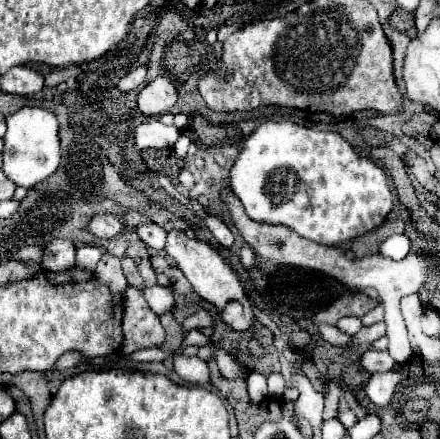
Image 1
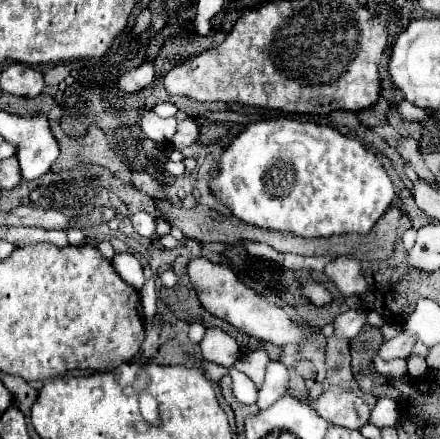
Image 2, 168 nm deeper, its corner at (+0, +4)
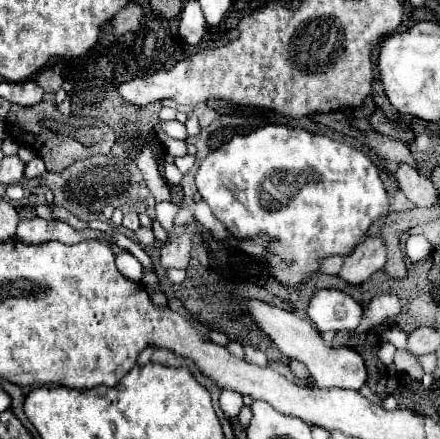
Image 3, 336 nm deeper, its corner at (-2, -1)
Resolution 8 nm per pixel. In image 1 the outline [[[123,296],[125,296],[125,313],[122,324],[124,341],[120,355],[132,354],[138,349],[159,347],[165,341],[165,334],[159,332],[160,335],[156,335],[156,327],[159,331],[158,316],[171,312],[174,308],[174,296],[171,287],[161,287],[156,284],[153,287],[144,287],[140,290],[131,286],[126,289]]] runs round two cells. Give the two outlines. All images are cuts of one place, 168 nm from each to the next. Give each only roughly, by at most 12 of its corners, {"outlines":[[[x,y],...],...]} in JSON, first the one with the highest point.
{"outlines":[[[144,287],[141,291],[157,317],[173,310],[171,287]],[[128,287],[120,355],[159,347],[165,334],[142,291]]]}

